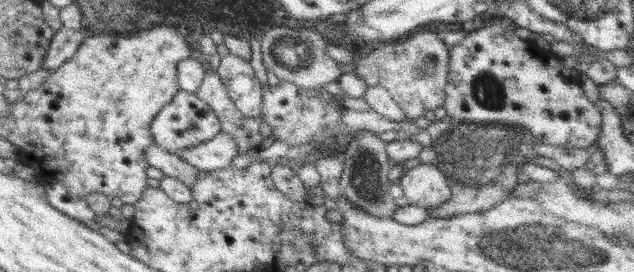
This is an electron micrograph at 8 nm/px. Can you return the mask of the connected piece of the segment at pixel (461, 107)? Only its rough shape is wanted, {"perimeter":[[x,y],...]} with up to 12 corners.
{"perimeter":[[513,28],[453,46],[445,109],[587,148],[580,73]]}

